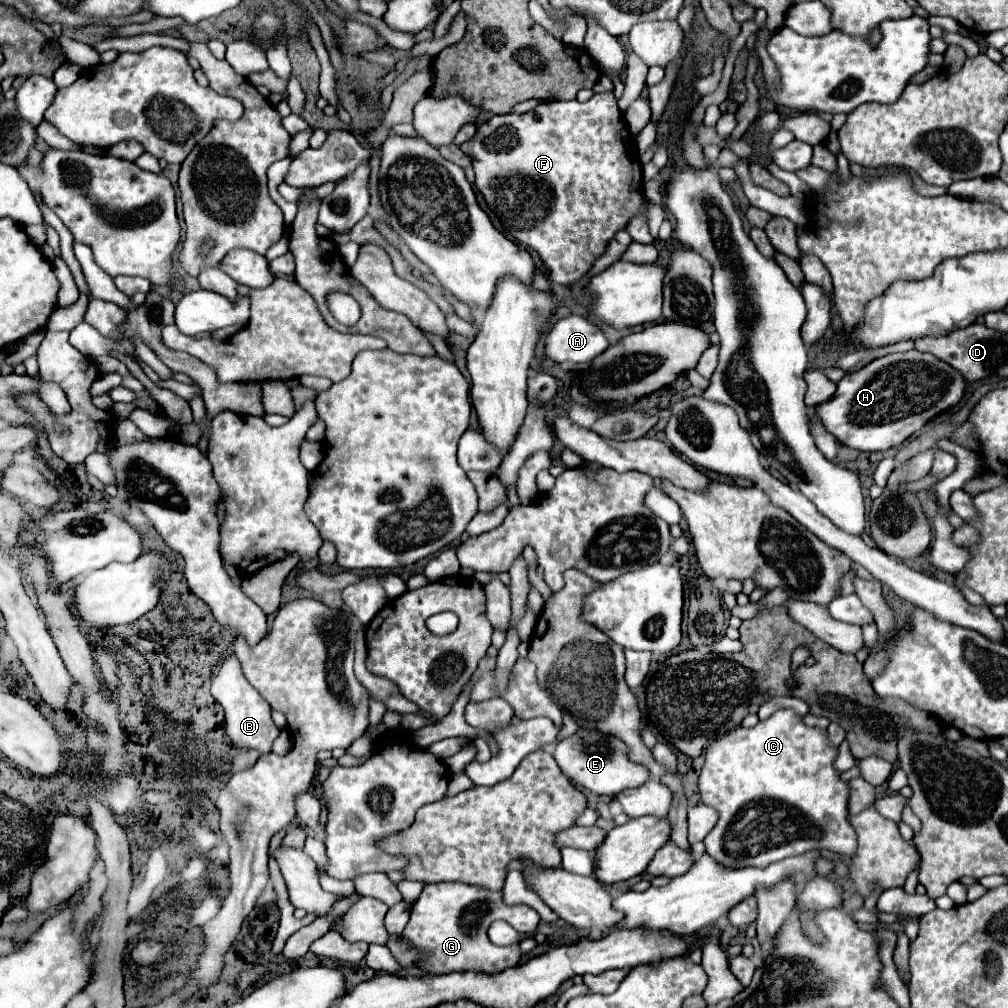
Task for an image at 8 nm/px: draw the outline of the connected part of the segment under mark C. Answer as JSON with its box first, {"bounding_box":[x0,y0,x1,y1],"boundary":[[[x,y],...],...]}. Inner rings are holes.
{"bounding_box":[698,710,856,868],"boundary":[[[778,710],[754,728],[740,726],[714,740],[706,748],[706,762],[698,780],[702,802],[718,810],[718,822],[704,838],[706,854],[726,868],[764,868],[776,860],[818,848],[852,856],[856,852],[856,832],[848,824],[848,784],[832,768],[836,752],[828,744],[826,730],[804,726],[802,718],[792,710]]]}

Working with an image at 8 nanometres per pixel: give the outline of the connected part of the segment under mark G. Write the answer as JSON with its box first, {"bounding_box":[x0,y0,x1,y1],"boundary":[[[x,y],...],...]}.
{"bounding_box":[404,882,540,974],"boundary":[[[460,882],[426,884],[420,898],[412,904],[410,922],[404,928],[404,938],[412,948],[420,952],[418,968],[428,974],[450,972],[486,972],[498,974],[504,968],[516,966],[520,960],[518,944],[494,946],[488,940],[488,928],[492,922],[504,920],[522,934],[532,934],[540,922],[540,916],[530,906],[506,906],[500,892],[490,892],[480,886],[468,886]]]}

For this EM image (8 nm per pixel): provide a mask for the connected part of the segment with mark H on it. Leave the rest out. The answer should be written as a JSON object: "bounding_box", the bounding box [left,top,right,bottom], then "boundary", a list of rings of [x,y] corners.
{"bounding_box":[816,350,964,452],"boundary":[[[918,350],[888,354],[856,372],[848,372],[838,382],[834,396],[816,406],[816,418],[838,444],[860,452],[888,450],[902,444],[934,416],[956,406],[964,388],[964,378],[932,354],[920,354]]]}

